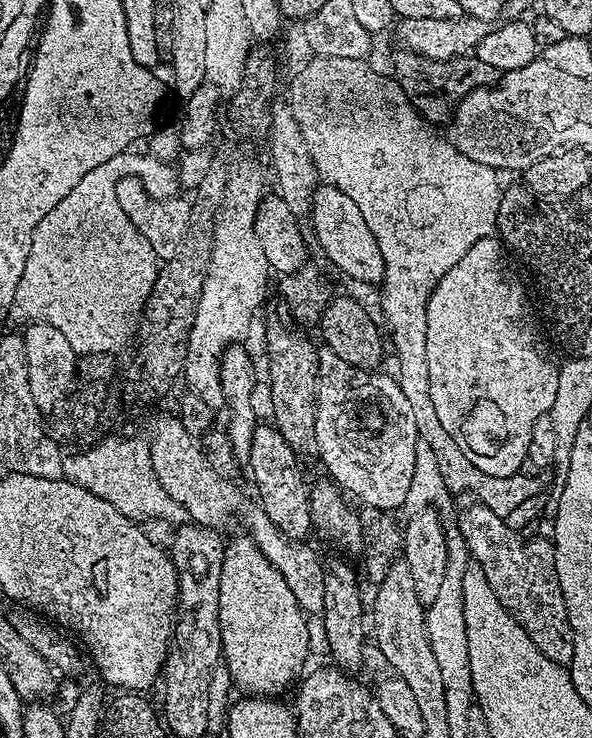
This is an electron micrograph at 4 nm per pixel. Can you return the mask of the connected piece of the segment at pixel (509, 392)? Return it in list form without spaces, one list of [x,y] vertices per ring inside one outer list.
[[[489,234],[482,236],[466,254],[455,264],[444,277],[440,279],[436,289],[432,291],[432,296],[428,299],[428,321],[426,322],[426,362],[430,366],[430,398],[434,401],[434,411],[438,413],[438,422],[442,422],[442,430],[454,438],[454,442],[470,458],[470,462],[478,470],[482,470],[488,476],[506,478],[508,475],[519,473],[525,467],[528,459],[528,447],[531,442],[531,432],[534,430],[534,424],[542,415],[550,412],[554,406],[555,391],[552,389],[552,376],[544,371],[542,362],[542,353],[537,350],[544,340],[541,334],[536,333],[536,328],[532,325],[532,316],[528,313],[530,310],[529,299],[526,294],[521,294],[521,288],[516,288],[508,276],[504,276],[504,268],[496,256],[495,235]]]

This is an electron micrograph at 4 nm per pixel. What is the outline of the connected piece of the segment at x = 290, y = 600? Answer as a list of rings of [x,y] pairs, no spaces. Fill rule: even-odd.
[[[251,537],[227,543],[219,588],[219,626],[223,659],[241,693],[256,698],[280,696],[301,679],[310,648],[305,619],[292,588]]]

